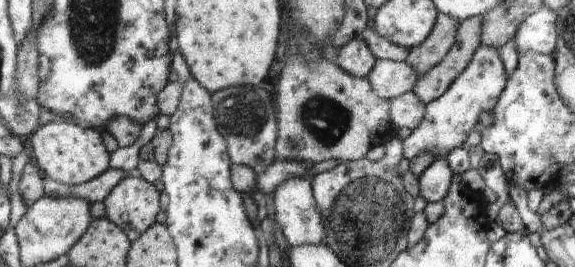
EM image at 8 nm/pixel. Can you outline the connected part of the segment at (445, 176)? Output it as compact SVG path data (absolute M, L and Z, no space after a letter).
M442 156L419 176L420 196L429 202L440 202L448 192L454 173L448 166L447 158Z

